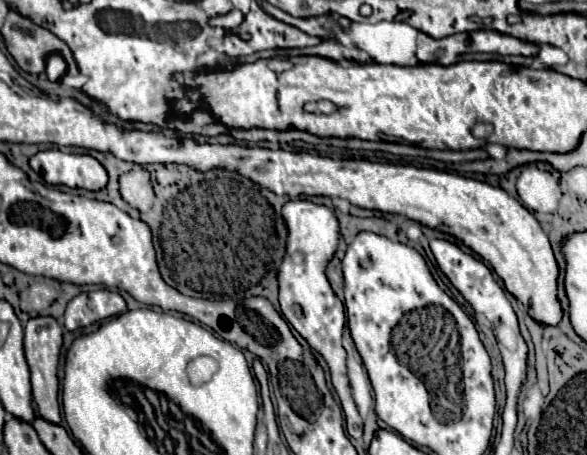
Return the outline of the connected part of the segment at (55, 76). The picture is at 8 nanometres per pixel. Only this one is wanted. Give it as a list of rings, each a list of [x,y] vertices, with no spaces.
[[[51,54],[47,58],[47,78],[49,80],[59,80],[65,74],[65,68],[67,68],[67,64],[59,54]]]

